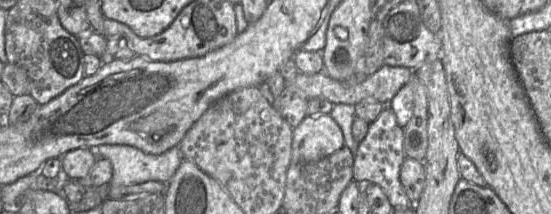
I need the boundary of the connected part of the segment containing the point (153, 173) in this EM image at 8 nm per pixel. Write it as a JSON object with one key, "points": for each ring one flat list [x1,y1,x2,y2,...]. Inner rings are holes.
{"points":[[102,144,90,148,98,158,108,159,113,168,110,186,127,186,147,181,168,183,184,159,178,146,153,155,129,145]]}

